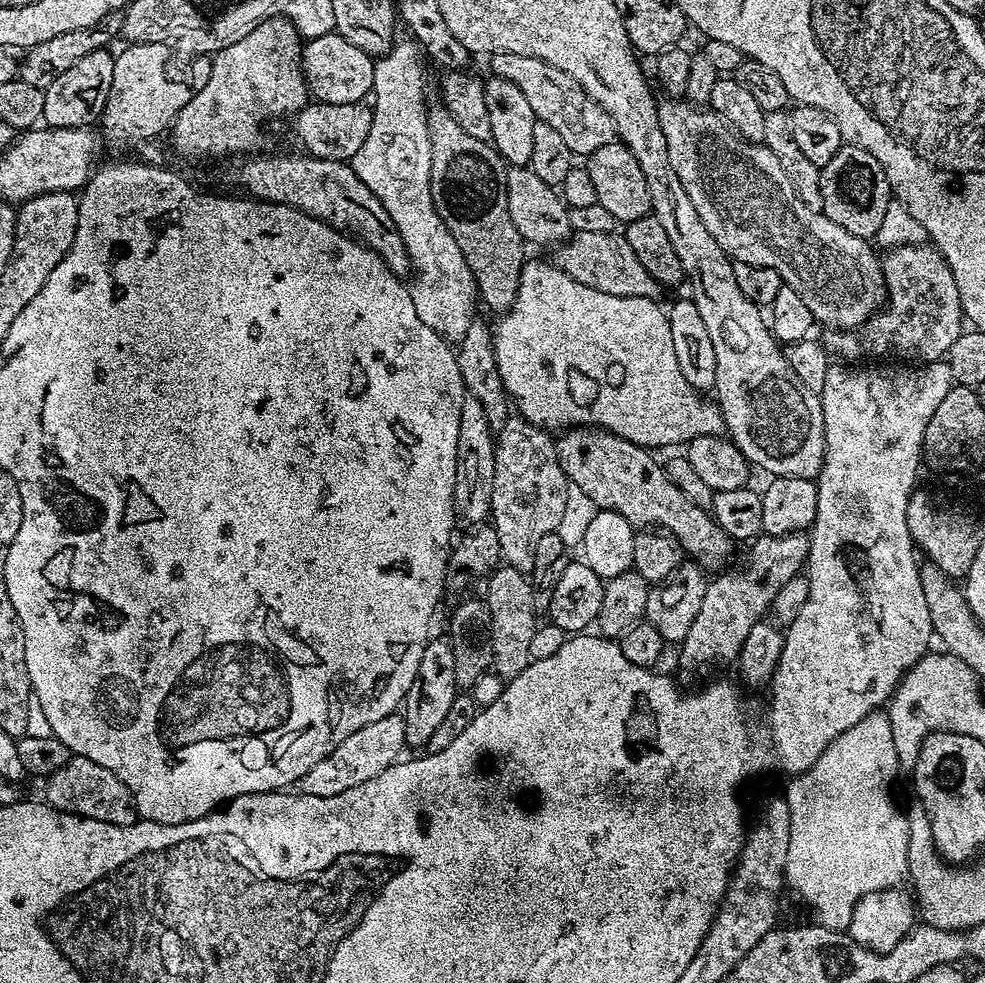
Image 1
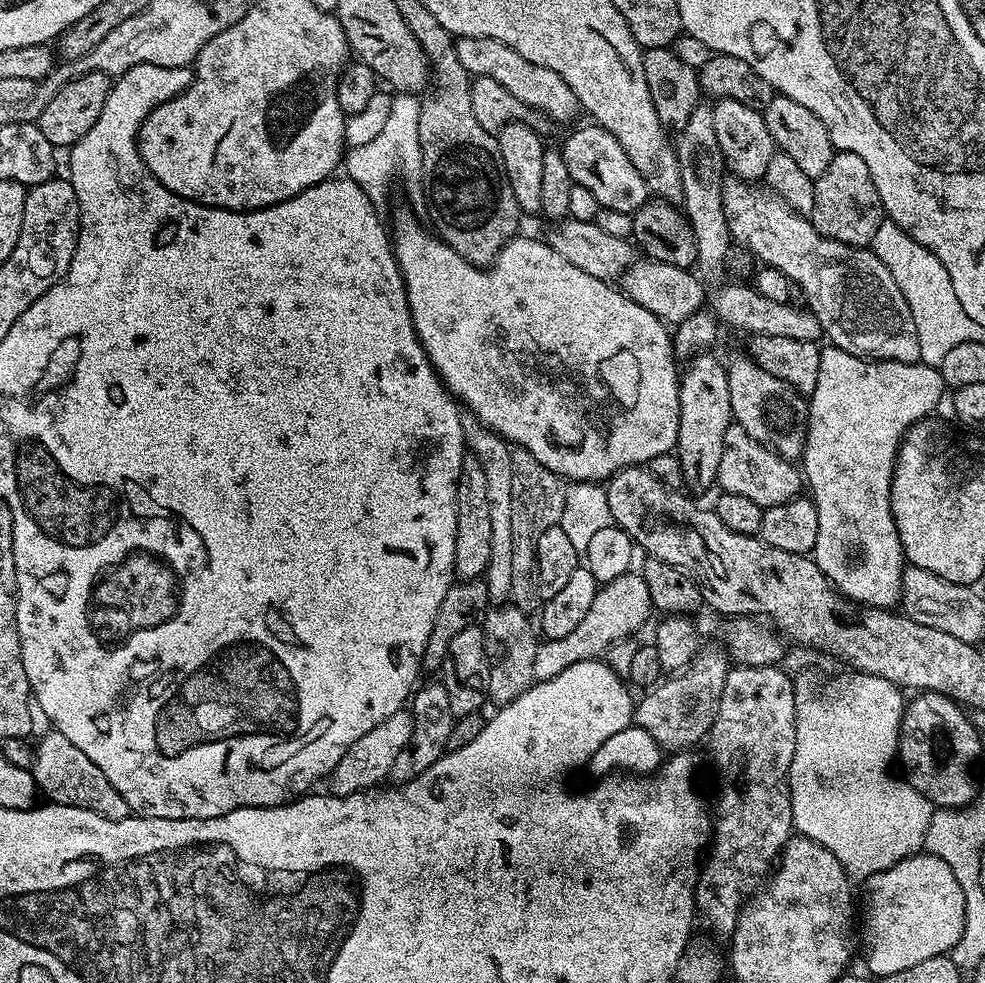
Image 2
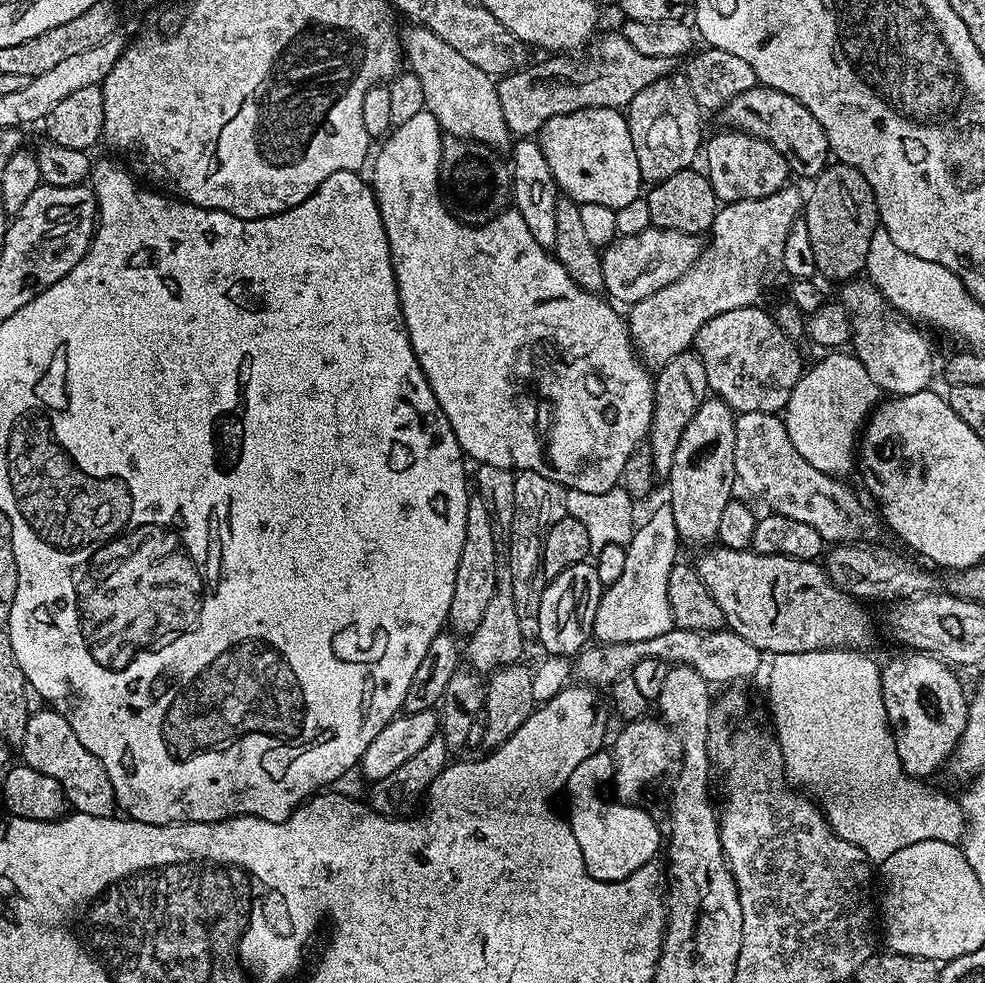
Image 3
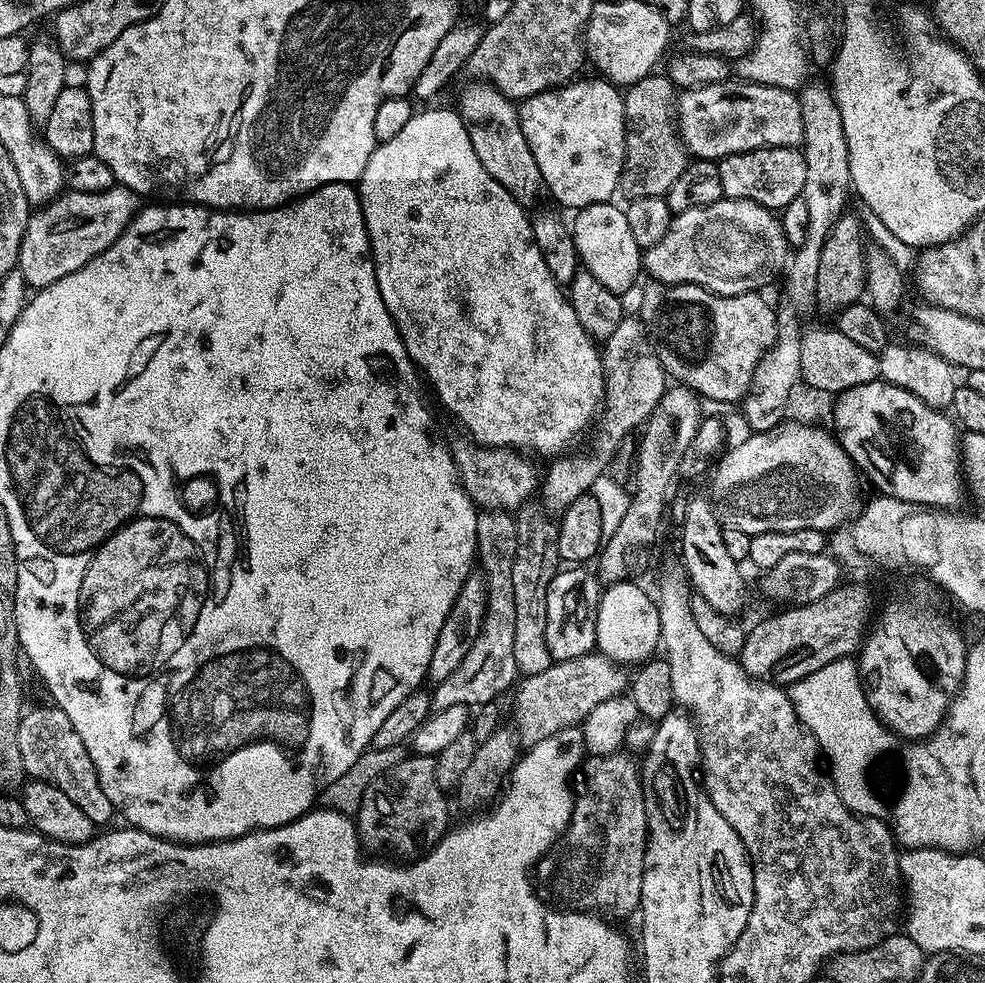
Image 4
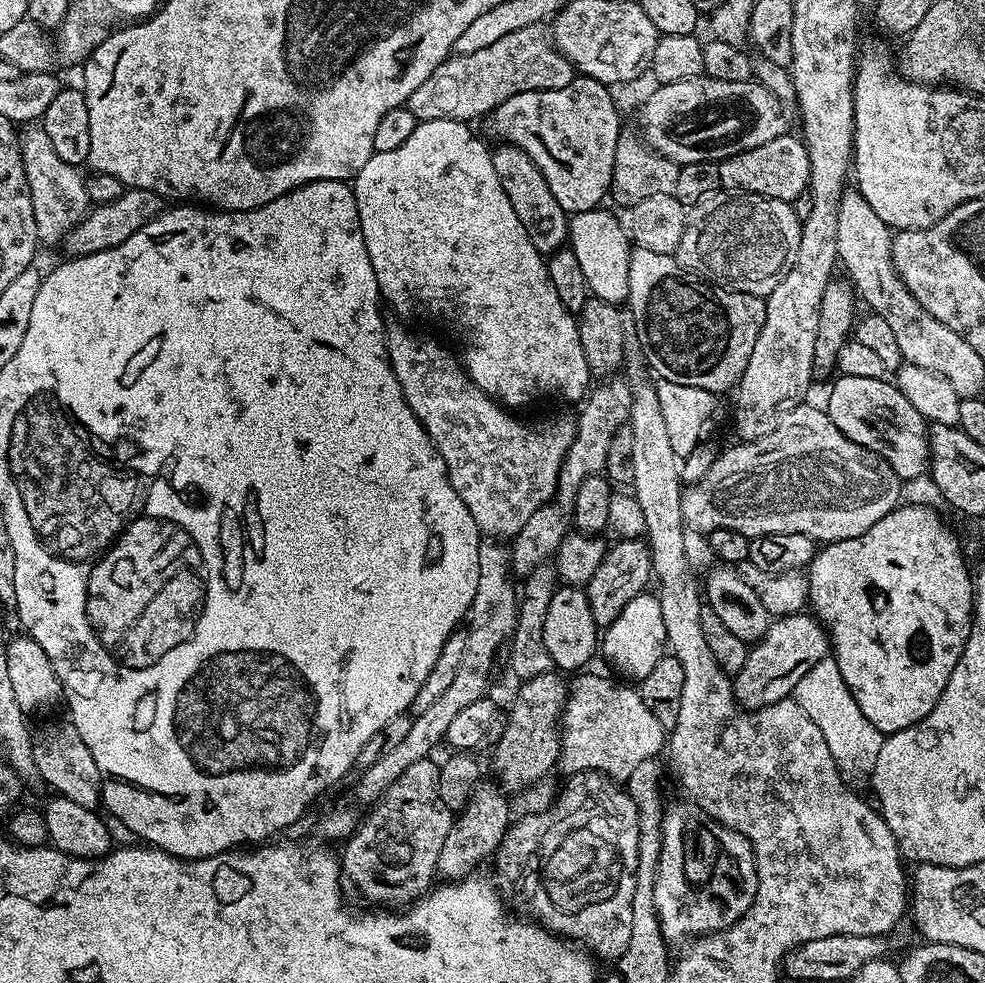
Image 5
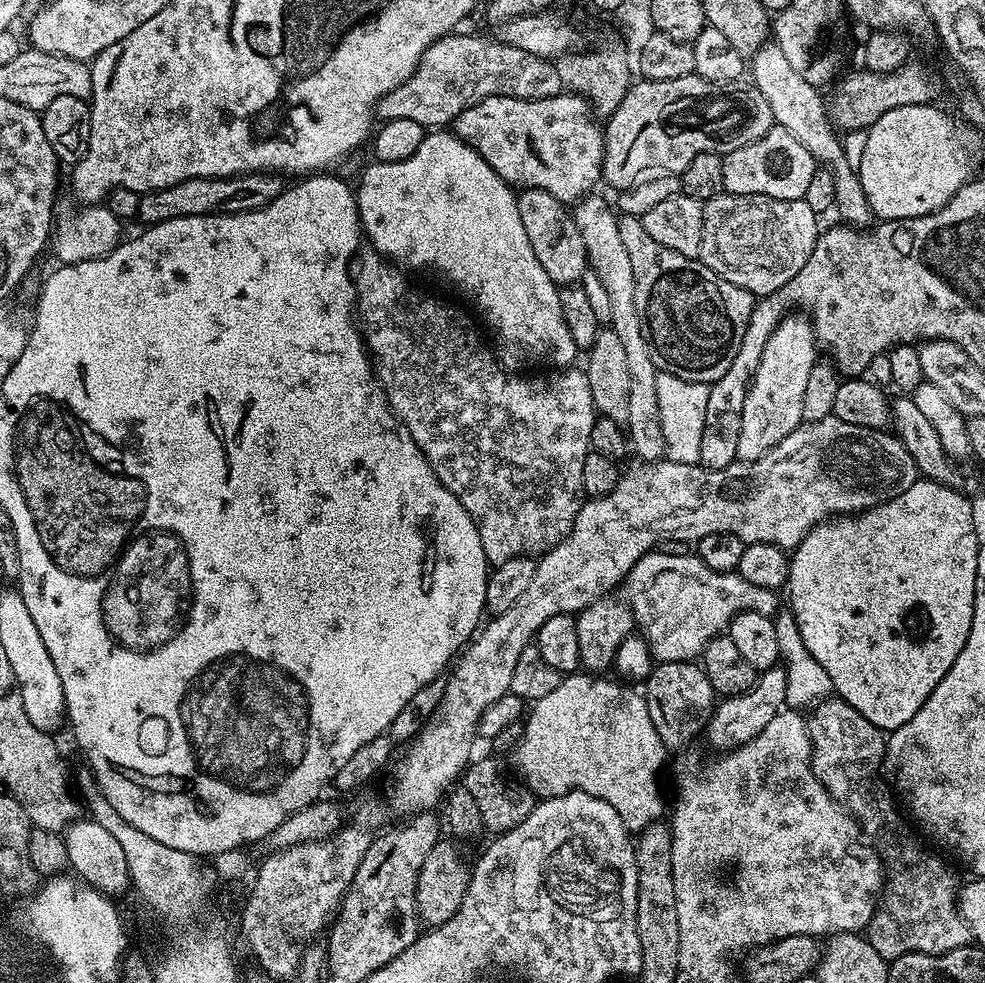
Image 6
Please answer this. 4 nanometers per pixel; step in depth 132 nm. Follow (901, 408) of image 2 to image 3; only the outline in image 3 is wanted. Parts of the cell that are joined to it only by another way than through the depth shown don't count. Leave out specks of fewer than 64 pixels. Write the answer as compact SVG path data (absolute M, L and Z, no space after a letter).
M832 350L809 367L801 376L798 386L790 394L782 419L794 442L794 450L828 476L847 477L858 456L858 441L862 429L874 409L881 403L880 387L866 374L866 366L848 350Z

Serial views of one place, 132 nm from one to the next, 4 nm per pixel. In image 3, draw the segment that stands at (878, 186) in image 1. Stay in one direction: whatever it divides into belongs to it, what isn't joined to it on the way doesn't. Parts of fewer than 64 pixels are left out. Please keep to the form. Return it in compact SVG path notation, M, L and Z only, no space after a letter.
M839 162L829 163L828 167L811 181L812 193L807 193L802 209L802 228L808 231L808 244L812 247L812 260L816 263L816 268L828 280L840 280L839 282L847 282L853 278L859 277L865 271L864 263L870 254L870 238L874 238L874 230L880 224L880 212L876 208L876 199L870 190L870 182L866 182L866 178L862 178L862 174L857 168L852 168L848 164Z

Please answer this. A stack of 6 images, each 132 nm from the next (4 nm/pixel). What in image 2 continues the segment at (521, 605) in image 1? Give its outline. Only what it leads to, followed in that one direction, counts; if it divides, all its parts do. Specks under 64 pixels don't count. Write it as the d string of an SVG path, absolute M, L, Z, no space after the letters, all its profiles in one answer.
M511 602L503 606L489 607L483 617L484 656L488 660L486 696L489 701L493 700L496 706L514 702L514 698L518 698L526 689L532 687L535 681L534 656L538 636L534 631L533 621L531 624L528 620L531 620L529 613L518 610Z

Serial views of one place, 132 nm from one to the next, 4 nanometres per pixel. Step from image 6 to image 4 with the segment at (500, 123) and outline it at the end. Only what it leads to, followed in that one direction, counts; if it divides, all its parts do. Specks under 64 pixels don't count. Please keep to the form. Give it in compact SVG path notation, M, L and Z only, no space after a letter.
M604 78L597 79L577 79L555 90L539 92L518 108L522 134L526 134L530 154L538 162L543 187L561 209L579 210L592 203L606 203L617 195L620 187L624 97L617 85Z

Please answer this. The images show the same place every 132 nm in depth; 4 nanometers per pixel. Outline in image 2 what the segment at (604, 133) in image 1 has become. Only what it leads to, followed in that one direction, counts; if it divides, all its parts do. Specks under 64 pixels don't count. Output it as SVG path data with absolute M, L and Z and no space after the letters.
M462 36L455 41L455 46L458 62L462 62L469 77L494 78L494 82L506 86L506 90L510 90L510 94L514 94L518 102L522 102L527 108L535 108L537 112L547 116L549 121L568 120L578 112L577 98L562 77L554 74L554 70L546 66L538 66L522 58L522 54L506 46L506 42L475 40L469 36Z

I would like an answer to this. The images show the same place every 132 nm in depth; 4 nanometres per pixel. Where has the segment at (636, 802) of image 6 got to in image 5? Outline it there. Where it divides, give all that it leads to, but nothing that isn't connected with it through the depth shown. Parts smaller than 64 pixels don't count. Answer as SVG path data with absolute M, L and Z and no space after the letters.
M604 676L575 677L576 685L571 685L568 700L564 704L564 714L560 726L560 756L558 768L564 774L574 772L600 772L613 782L627 782L634 774L638 762L646 762L651 756L659 757L666 748L666 731L654 718L649 707L643 702L639 691L627 683L615 684Z

